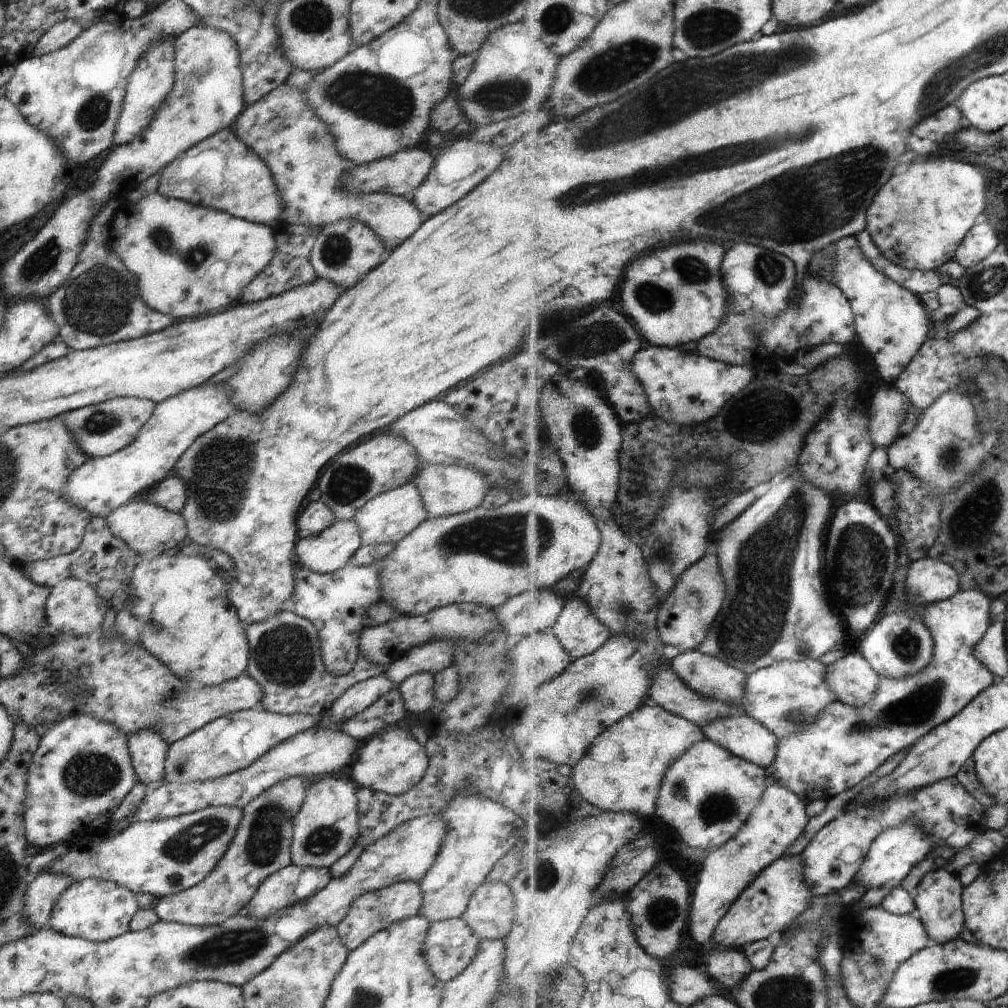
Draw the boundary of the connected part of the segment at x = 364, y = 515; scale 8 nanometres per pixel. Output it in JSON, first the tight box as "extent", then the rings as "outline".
{"extent":[355,482,430,545],"outline":[[[408,482],[401,487],[375,496],[369,500],[355,516],[361,543],[363,545],[391,544],[394,545],[408,536],[422,521],[430,517],[426,510],[419,490]]]}

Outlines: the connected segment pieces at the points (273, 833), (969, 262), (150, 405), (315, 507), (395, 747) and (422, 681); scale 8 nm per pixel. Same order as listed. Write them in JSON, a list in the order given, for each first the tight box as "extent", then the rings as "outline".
[{"extent":[153,777,316,927],"outline":[[[290,777],[255,796],[242,809],[242,820],[234,838],[214,868],[193,887],[159,899],[153,908],[159,920],[205,927],[219,925],[243,913],[262,881],[273,872],[292,864],[290,845],[293,820],[312,782],[316,782],[316,778]]]},{"extent":[956,222,1002,269],"outline":[[[988,222],[976,224],[965,238],[965,242],[961,244],[956,260],[969,269],[979,265],[999,249],[1002,249],[1002,246],[1000,246],[1000,240],[998,240],[998,234],[994,232],[994,228]]]},{"extent":[64,397,155,458],"outline":[[[116,397],[97,405],[88,405],[64,414],[74,442],[90,458],[102,458],[126,448],[148,422],[155,409],[155,402],[138,397]]]},{"extent":[297,500,334,539],"outline":[[[308,500],[297,518],[297,536],[300,539],[317,535],[334,524],[334,513],[322,501]]]},{"extent":[352,729,429,795],"outline":[[[388,729],[368,738],[358,748],[353,762],[352,780],[358,787],[367,787],[387,795],[401,795],[418,784],[429,767],[425,748],[406,729]]]},{"extent":[397,672,436,717],"outline":[[[415,672],[397,686],[408,714],[422,717],[436,704],[433,676]]]}]

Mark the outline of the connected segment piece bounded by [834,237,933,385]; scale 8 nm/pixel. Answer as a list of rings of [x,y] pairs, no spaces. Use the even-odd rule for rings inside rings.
[[[856,237],[844,238],[834,248],[835,282],[853,304],[858,340],[873,354],[884,382],[894,385],[928,342],[933,315],[921,296],[885,276],[869,261]]]

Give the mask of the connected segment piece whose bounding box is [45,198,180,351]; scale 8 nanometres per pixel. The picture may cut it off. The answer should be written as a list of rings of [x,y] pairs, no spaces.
[[[114,198],[105,204],[102,211],[102,206],[96,210],[96,218],[89,222],[89,238],[68,280],[45,300],[51,319],[58,325],[58,340],[74,351],[137,339],[180,322],[144,304],[138,296],[137,276],[109,249],[109,228],[120,204],[120,198]]]

